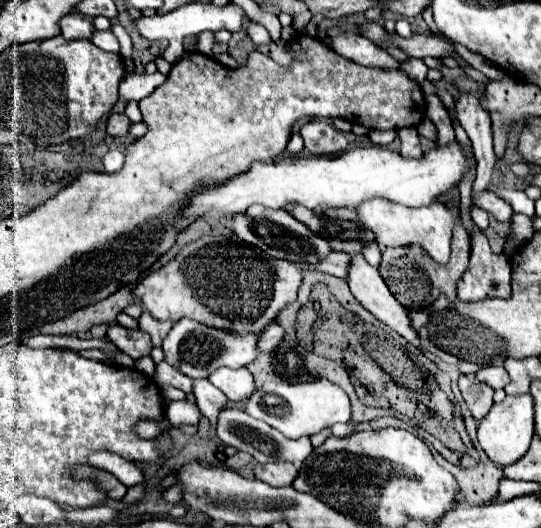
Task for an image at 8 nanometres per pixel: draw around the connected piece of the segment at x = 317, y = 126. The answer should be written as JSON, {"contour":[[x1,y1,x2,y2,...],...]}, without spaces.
{"contour":[[310,121,300,127,304,147,314,155,338,155,348,149,346,137,324,121]]}

